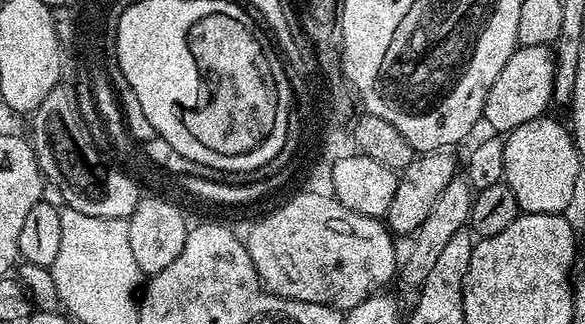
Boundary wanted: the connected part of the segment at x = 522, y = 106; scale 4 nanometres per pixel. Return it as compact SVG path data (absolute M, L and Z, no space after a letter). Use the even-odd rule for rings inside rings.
M518 46L511 58L507 58L507 66L499 70L499 78L491 82L491 90L487 90L487 102L481 111L484 123L489 123L494 133L508 134L523 126L523 122L546 115L553 104L556 65L557 57L552 47Z

